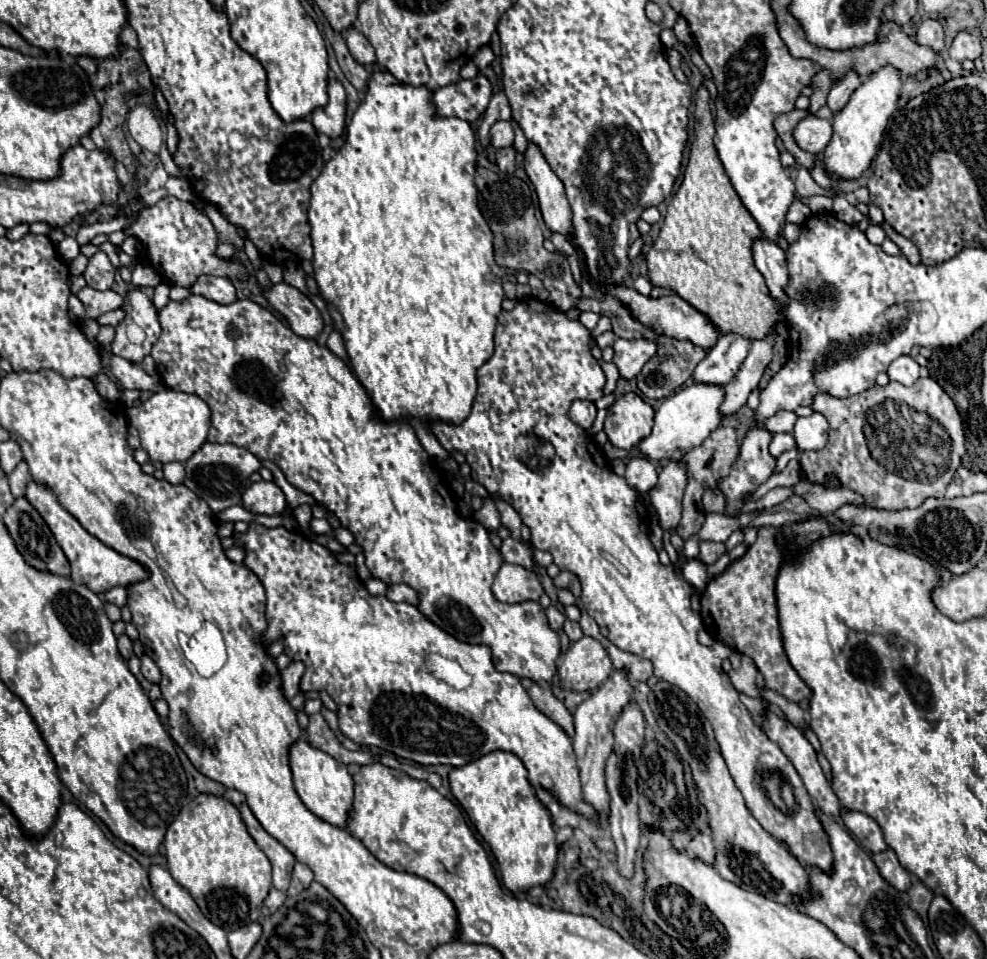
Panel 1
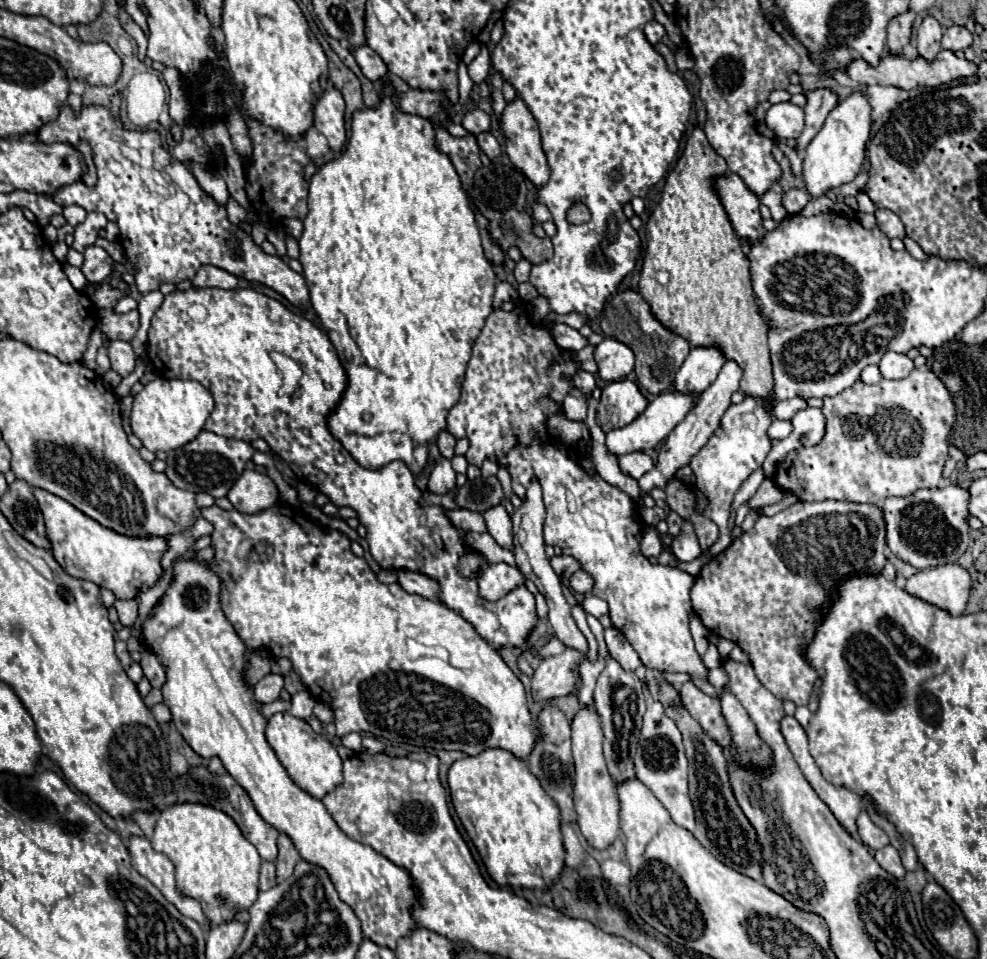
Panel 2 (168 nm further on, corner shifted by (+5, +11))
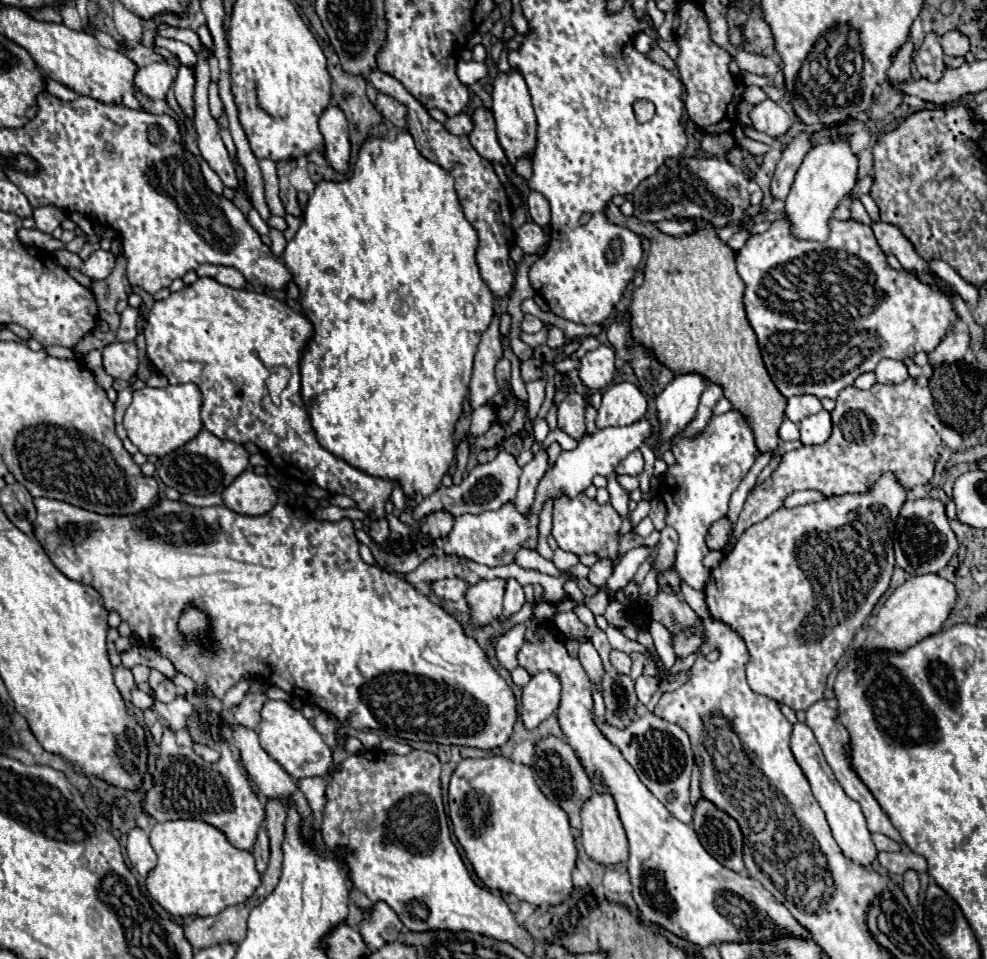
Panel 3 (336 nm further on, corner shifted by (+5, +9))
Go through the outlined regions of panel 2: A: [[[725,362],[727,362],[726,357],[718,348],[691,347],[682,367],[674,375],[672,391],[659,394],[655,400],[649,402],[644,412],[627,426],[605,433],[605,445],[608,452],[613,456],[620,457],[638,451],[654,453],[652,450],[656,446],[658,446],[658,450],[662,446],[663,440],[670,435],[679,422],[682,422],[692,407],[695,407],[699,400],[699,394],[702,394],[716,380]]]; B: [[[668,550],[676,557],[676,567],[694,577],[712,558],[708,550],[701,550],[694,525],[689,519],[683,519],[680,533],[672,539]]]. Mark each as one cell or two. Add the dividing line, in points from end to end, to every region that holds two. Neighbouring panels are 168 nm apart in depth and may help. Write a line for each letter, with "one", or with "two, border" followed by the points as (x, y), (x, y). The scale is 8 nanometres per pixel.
A: two, border (672, 390), (692, 392), (698, 397)
B: two, border (703, 551), (699, 556), (687, 562), (676, 559)

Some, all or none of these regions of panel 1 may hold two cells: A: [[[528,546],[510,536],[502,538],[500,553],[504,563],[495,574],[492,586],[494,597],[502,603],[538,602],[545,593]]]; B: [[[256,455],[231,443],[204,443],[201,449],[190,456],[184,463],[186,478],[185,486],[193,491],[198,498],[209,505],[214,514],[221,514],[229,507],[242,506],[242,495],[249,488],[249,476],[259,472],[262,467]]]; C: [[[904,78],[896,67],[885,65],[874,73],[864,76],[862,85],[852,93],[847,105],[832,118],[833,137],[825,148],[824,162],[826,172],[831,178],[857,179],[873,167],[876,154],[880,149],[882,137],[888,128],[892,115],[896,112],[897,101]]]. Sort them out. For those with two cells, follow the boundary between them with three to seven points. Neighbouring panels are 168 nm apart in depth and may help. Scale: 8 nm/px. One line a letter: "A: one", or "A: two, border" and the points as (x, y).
A: two, border (504, 562), (512, 562), (534, 569)
B: one
C: one

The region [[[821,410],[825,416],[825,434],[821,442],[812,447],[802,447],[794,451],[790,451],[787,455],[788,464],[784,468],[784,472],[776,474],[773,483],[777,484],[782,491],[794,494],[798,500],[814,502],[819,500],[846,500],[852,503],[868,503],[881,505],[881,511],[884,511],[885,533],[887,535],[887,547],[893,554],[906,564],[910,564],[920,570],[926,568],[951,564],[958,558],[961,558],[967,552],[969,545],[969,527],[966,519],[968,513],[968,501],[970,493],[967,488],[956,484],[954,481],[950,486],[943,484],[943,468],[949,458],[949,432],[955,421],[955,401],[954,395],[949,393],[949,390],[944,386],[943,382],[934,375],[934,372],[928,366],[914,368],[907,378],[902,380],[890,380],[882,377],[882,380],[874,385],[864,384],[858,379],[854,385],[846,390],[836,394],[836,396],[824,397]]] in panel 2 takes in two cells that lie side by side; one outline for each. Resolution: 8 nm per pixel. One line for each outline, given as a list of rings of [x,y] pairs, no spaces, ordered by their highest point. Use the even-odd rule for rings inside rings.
[[[928,366],[914,368],[902,380],[882,377],[877,384],[868,385],[858,379],[840,394],[824,397],[821,410],[825,416],[824,438],[816,446],[789,452],[784,472],[773,479],[782,491],[807,502],[832,499],[881,505],[885,498],[904,498],[916,490],[942,486],[942,469],[949,458],[949,432],[955,421],[955,401]]]
[[[950,482],[953,484],[946,488],[944,484],[936,489],[916,490],[904,498],[885,498],[881,504],[888,550],[919,571],[951,564],[967,552],[971,530],[966,521],[970,493],[967,488]]]

